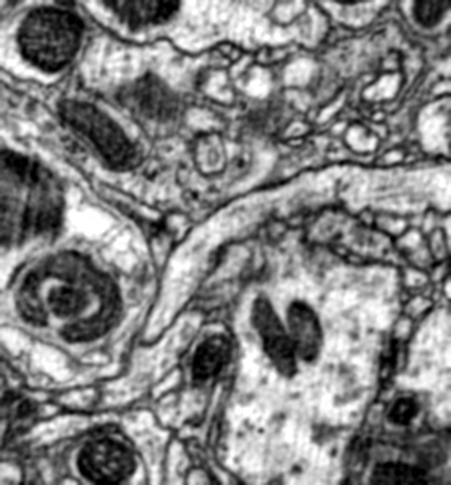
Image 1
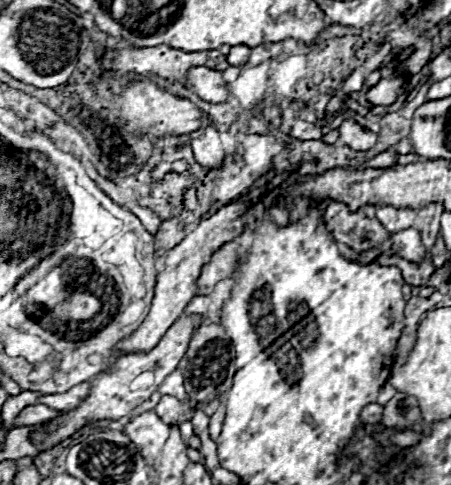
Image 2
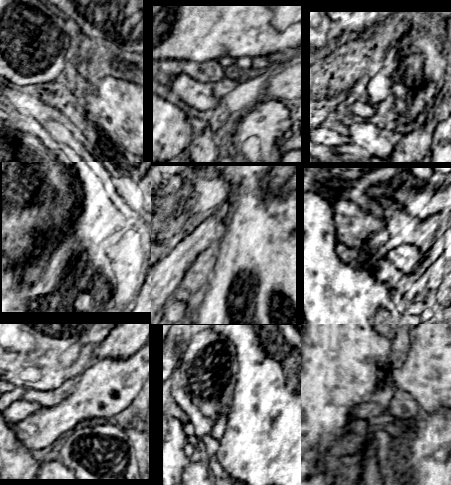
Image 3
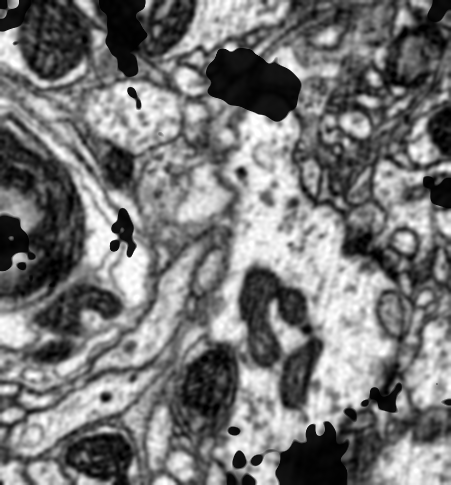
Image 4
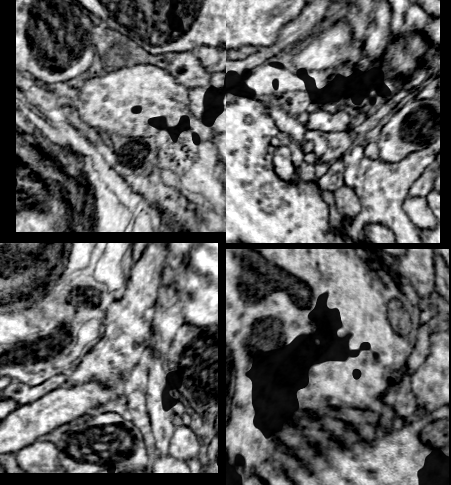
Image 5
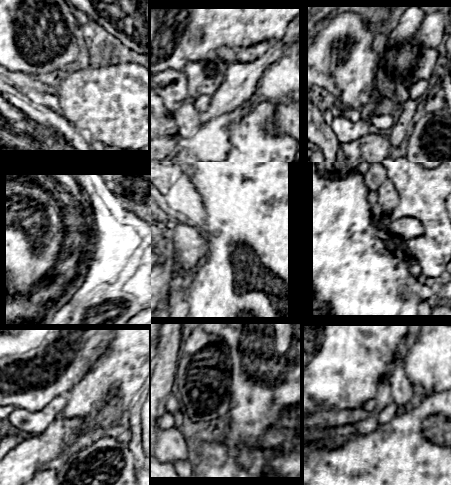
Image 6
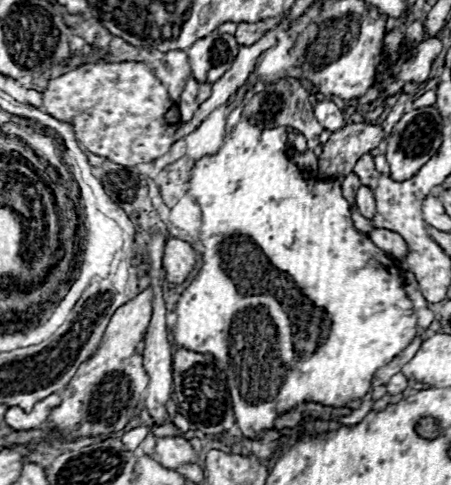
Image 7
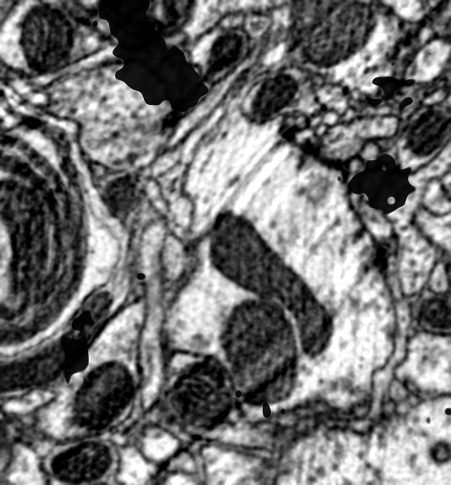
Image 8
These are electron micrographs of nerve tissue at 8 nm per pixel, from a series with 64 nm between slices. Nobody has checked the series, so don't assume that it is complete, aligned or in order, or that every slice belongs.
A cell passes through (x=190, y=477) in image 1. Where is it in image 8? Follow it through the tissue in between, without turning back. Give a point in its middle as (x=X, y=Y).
(x=159, y=446)

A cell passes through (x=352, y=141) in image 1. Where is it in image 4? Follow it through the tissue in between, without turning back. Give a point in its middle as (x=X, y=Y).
(x=356, y=123)

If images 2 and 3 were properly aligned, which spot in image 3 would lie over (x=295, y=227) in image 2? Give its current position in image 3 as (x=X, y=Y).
(x=280, y=216)

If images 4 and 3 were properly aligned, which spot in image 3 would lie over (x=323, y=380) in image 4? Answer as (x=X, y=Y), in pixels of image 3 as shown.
(x=315, y=373)

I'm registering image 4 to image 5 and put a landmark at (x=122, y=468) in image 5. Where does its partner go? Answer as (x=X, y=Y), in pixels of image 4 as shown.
(x=116, y=479)

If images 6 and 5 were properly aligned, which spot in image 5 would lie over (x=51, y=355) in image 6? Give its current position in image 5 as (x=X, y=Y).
(x=50, y=340)

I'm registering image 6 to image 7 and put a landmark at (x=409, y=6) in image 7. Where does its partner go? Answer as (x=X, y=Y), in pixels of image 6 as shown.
(x=409, y=12)

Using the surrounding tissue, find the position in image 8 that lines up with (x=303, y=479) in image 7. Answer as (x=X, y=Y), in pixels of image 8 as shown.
(x=319, y=480)

